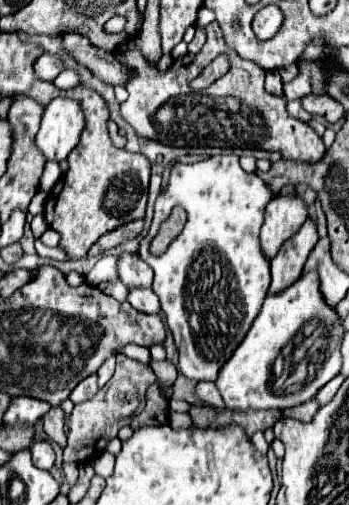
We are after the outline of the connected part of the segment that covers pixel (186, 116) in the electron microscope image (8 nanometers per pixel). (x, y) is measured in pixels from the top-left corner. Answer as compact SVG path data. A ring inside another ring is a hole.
M215 21L209 23L205 27L205 31L207 31L207 43L201 49L201 53L197 53L195 57L185 55L181 59L175 59L173 65L165 73L159 73L153 65L149 65L143 59L143 55L135 47L133 39L129 39L127 43L123 43L123 47L119 47L117 59L121 63L127 63L127 67L135 67L135 71L137 71L137 77L131 79L131 83L125 85L129 97L127 97L127 101L121 103L121 115L135 129L135 133L139 137L153 139L157 143L171 145L171 147L197 147L197 145L227 147L227 135L229 135L229 147L241 147L241 149L253 149L253 147L257 147L257 149L279 151L281 157L289 159L289 161L305 161L305 163L319 161L325 155L323 139L313 131L313 127L309 127L307 123L291 117L287 113L287 109L285 109L287 103L281 97L269 95L265 91L265 87L263 87L265 71L259 69L253 61L245 61L235 51L231 51L225 45L223 33L221 33L221 29L219 29L219 25ZM219 55L227 55L229 57L229 61L231 61L229 71L221 79L217 79L213 85L209 85L207 89L203 89L203 93L189 89L189 81L195 79L203 71L203 67L207 63L211 63L215 57L219 57Z

